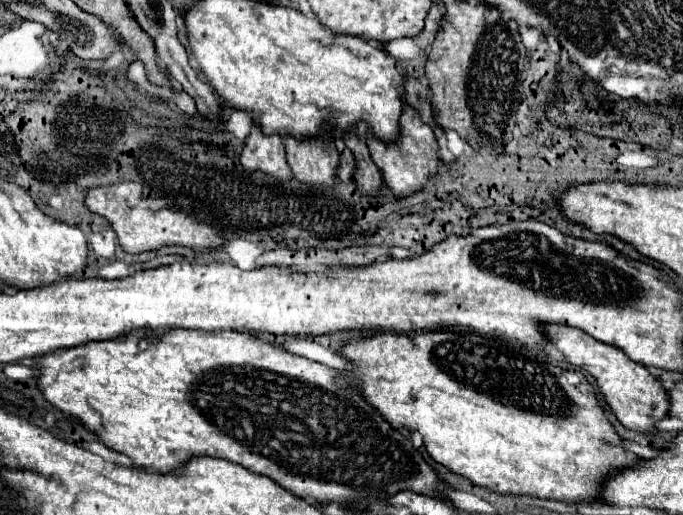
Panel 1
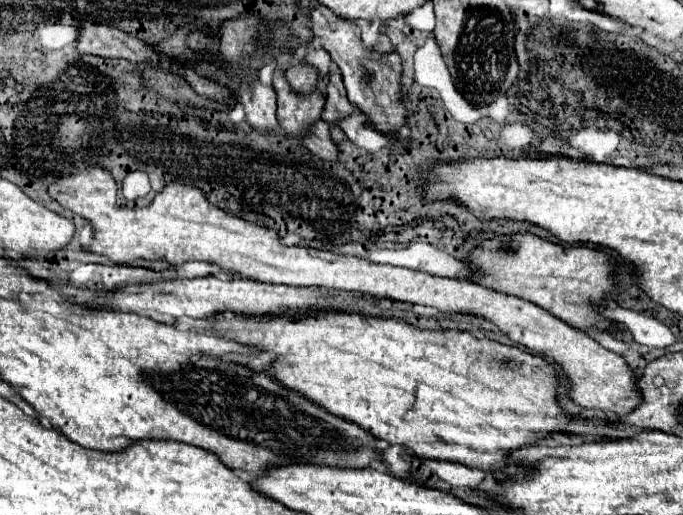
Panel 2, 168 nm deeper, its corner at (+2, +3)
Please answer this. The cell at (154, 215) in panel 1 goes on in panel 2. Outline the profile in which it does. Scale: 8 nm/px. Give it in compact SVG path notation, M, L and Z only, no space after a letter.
M101 167L83 169L61 177L47 187L47 193L65 209L91 223L93 243L83 249L95 255L105 255L115 265L129 265L133 259L167 263L207 261L225 271L241 273L263 283L301 287L317 285L373 297L387 297L411 305L427 305L439 309L441 313L475 315L491 321L511 341L531 349L541 357L551 357L565 371L569 381L569 399L573 399L577 405L599 409L607 415L627 415L641 401L641 393L635 389L635 381L631 379L631 369L621 355L605 349L583 331L567 325L543 307L525 299L505 295L477 283L423 275L419 271L379 265L359 257L343 257L311 247L285 247L279 243L277 231L221 211L207 201L203 191L181 183L165 185L165 189L142 209L117 205L117 183L111 173Z

